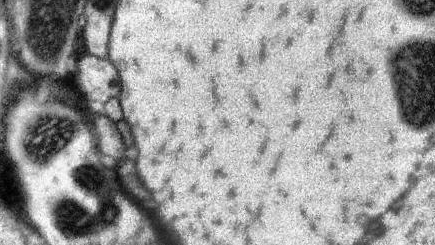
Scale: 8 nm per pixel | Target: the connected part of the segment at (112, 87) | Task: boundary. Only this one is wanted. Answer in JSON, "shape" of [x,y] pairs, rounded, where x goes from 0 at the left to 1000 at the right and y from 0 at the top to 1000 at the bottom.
{"shape":[[[200,224],[177,241],[177,343],[214,433],[228,441],[271,392],[278,376],[276,310],[248,237]]]}

